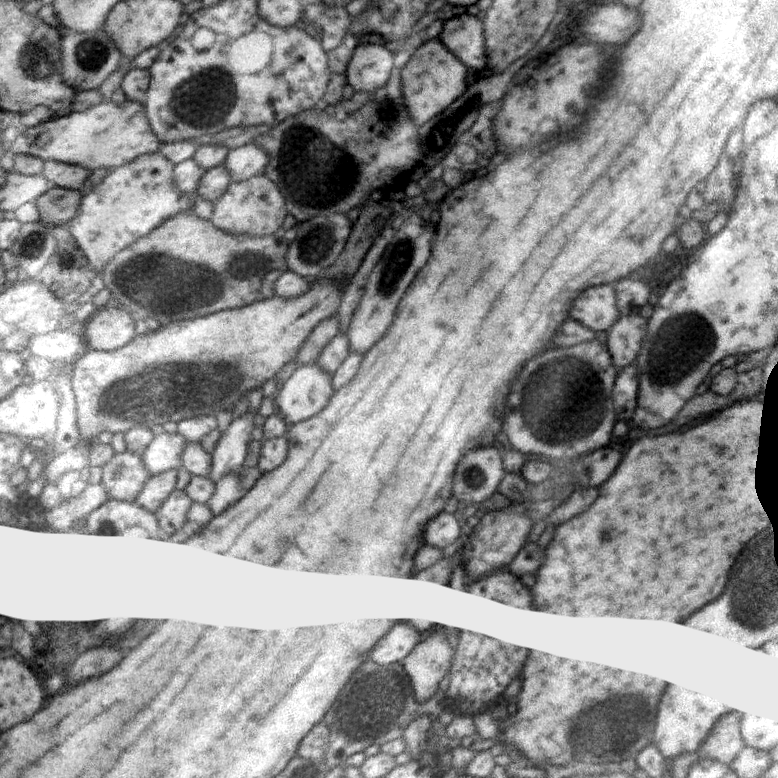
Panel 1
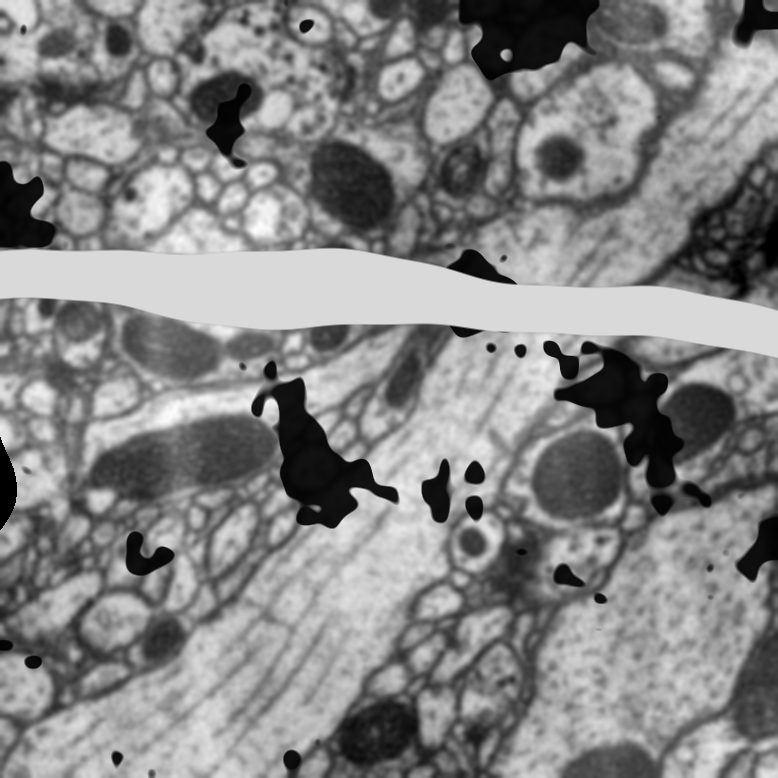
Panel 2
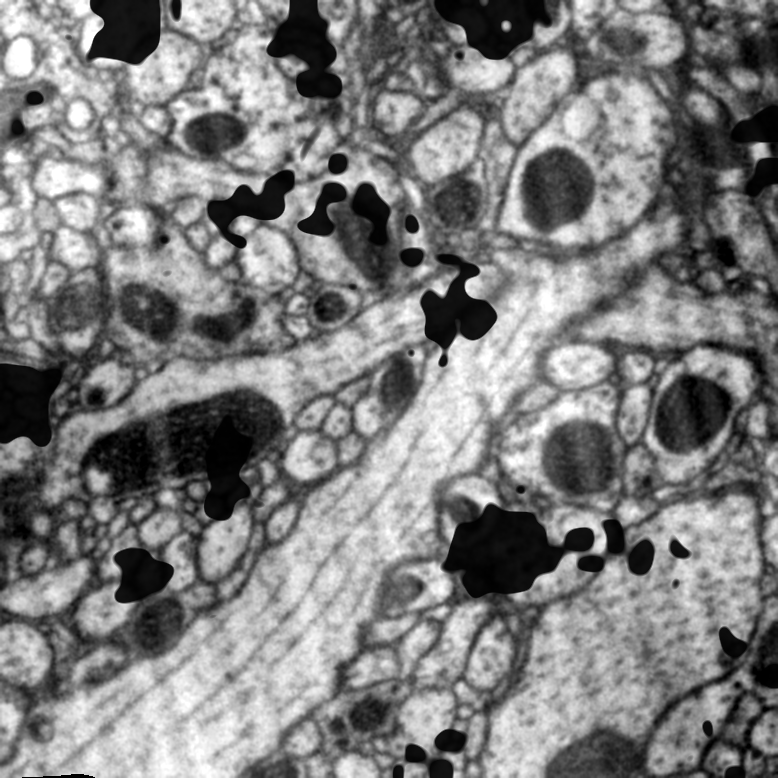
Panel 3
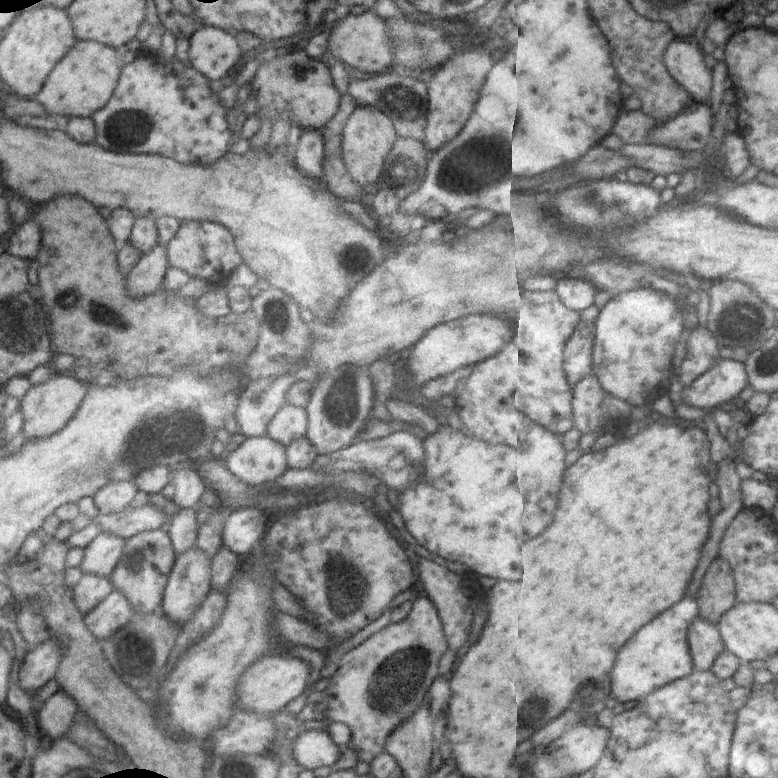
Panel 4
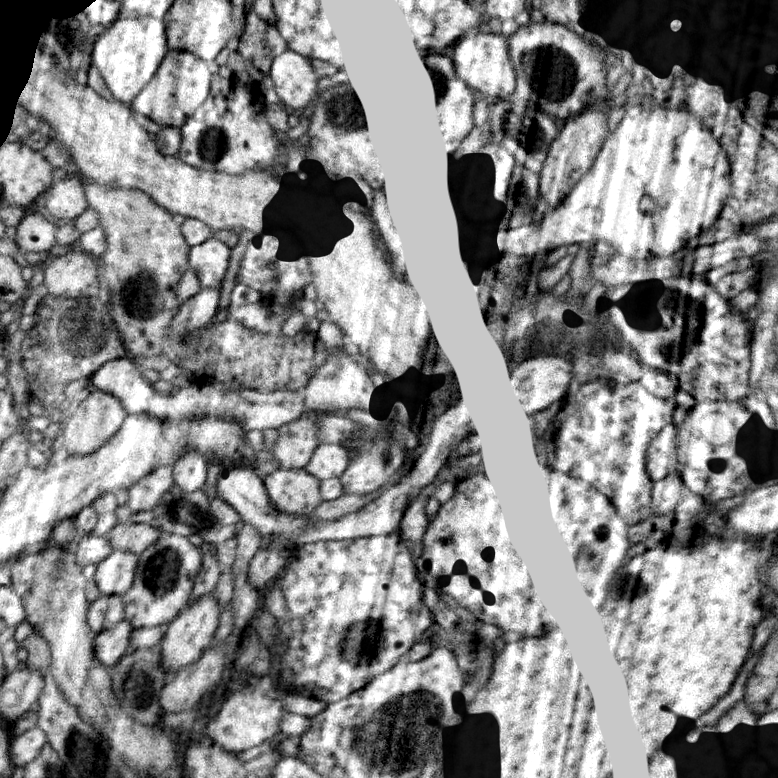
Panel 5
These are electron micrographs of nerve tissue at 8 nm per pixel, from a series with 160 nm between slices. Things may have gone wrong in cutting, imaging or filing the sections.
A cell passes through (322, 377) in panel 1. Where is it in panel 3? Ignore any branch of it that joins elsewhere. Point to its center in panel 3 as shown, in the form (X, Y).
(310, 457)

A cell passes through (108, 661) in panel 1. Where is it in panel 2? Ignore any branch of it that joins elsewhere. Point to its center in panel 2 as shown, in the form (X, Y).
(104, 676)

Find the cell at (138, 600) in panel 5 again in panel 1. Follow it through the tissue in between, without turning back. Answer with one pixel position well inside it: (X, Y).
(172, 516)

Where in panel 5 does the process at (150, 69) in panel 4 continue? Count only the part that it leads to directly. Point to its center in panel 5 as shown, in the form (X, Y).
(232, 134)

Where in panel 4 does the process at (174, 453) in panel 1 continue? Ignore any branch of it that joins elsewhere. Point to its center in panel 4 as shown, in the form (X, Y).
(102, 558)

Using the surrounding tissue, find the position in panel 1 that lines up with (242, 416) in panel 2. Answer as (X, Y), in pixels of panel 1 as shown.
(227, 350)

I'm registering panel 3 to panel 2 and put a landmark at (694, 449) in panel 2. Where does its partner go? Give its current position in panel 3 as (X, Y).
(695, 440)

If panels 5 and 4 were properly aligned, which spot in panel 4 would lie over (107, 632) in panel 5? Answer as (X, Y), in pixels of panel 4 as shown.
(103, 624)

